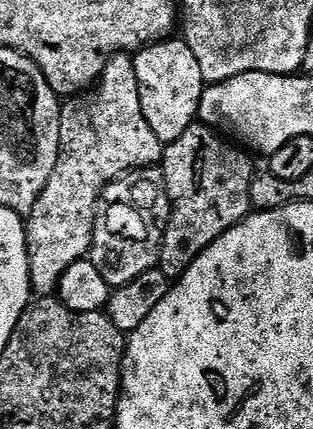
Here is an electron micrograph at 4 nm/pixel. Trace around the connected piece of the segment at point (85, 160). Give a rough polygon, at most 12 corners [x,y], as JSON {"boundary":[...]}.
{"boundary":[[136,60],[61,106],[26,217],[37,296],[91,252],[106,185],[159,164]]}

